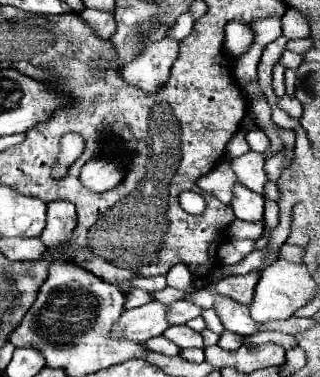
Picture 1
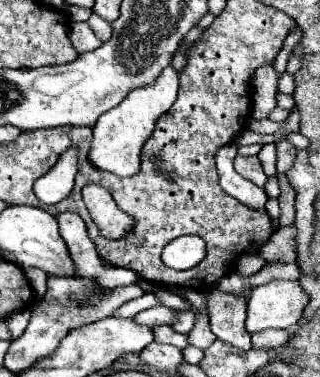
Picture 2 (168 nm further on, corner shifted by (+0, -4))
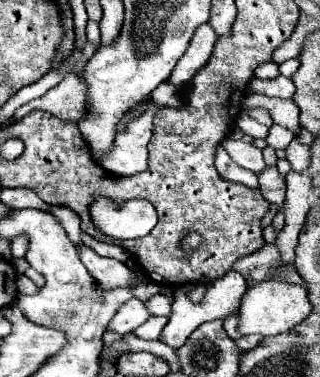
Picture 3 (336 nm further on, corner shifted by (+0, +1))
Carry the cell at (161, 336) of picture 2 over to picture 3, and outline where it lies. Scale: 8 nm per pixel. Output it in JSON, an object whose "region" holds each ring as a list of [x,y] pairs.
{"region":[[[149,316],[139,328],[133,330],[133,334],[143,340],[159,340],[159,334],[165,328],[165,324],[167,324],[165,316]]]}

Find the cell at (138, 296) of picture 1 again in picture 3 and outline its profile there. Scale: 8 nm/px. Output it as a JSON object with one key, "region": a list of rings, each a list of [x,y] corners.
{"region":[[[85,244],[77,246],[77,250],[79,250],[81,262],[89,270],[89,274],[97,280],[97,286],[101,290],[127,288],[131,278],[139,278],[141,280],[141,276],[137,272],[131,272],[123,262],[113,260],[113,258],[103,258],[103,256],[95,254],[95,250],[91,250]]]}

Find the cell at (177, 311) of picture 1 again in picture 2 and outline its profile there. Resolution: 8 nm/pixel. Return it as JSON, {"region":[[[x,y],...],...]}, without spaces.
{"region":[[[159,305],[159,307],[151,307],[147,311],[141,311],[139,315],[133,317],[137,323],[147,325],[147,327],[157,327],[157,325],[173,325],[177,321],[177,311]]]}

